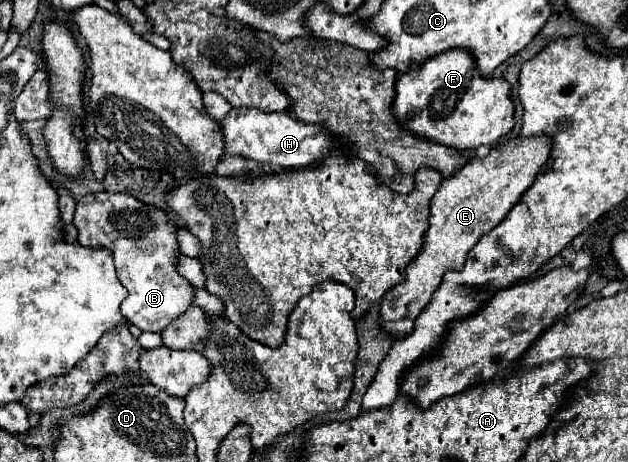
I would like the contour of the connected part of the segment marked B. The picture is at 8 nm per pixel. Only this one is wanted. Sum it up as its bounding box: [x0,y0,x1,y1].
[74,193,194,331]

